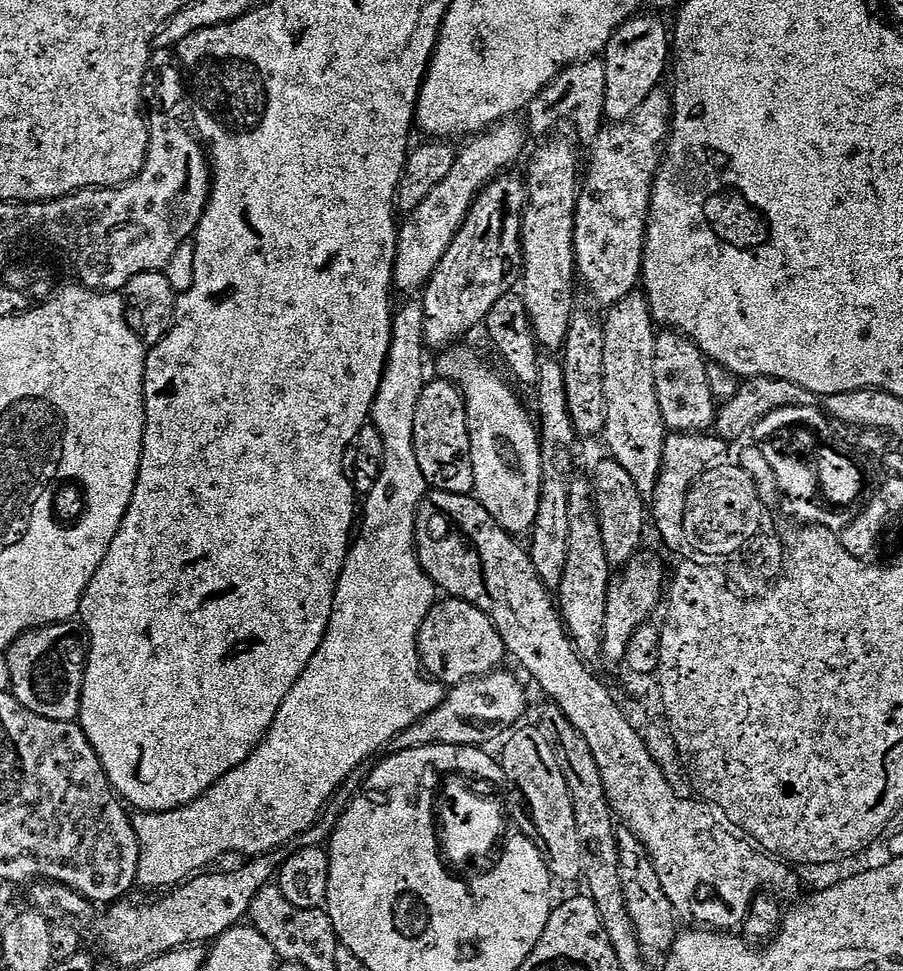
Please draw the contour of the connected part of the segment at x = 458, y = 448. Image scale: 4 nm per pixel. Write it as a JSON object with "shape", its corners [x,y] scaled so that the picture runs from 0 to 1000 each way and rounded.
{"shape":[[[466,418],[462,422],[463,433],[458,439],[458,459],[467,488],[480,504],[522,511],[525,507],[525,484],[528,479],[525,477],[525,453],[514,453],[515,447],[520,444],[520,433],[509,433],[513,425],[505,424],[505,420],[496,420],[496,428],[487,428],[487,433],[492,433],[492,441],[483,441],[483,428],[472,428],[472,422]]]}

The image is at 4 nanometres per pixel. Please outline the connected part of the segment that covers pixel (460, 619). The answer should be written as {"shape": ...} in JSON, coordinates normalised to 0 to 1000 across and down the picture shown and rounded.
{"shape":[[[505,624],[497,636],[472,663],[472,684],[475,689],[487,692],[493,688],[493,705],[499,706],[522,696],[542,695],[555,687],[554,679],[560,676],[557,659],[549,643],[534,628],[519,624]]]}

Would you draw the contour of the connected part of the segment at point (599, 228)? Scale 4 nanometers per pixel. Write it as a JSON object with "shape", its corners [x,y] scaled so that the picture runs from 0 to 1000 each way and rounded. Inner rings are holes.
{"shape":[[[724,91],[714,105],[703,112],[702,129],[688,144],[684,137],[669,130],[658,147],[660,204],[650,216],[642,214],[638,217],[638,263],[659,299],[669,305],[697,305],[711,286],[712,272],[680,272],[680,255],[691,255],[695,247],[707,251],[717,247],[724,186],[729,179],[729,148],[739,143],[744,119],[745,100],[736,91]]]}

